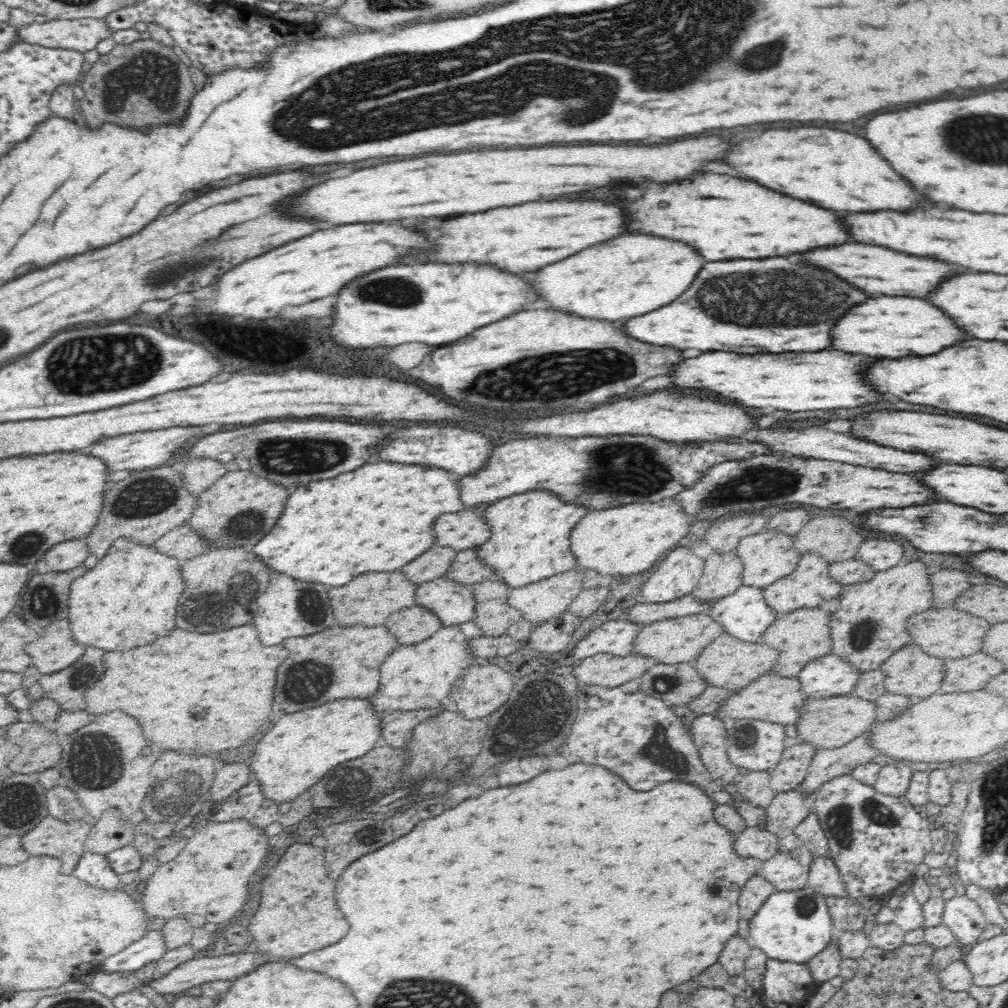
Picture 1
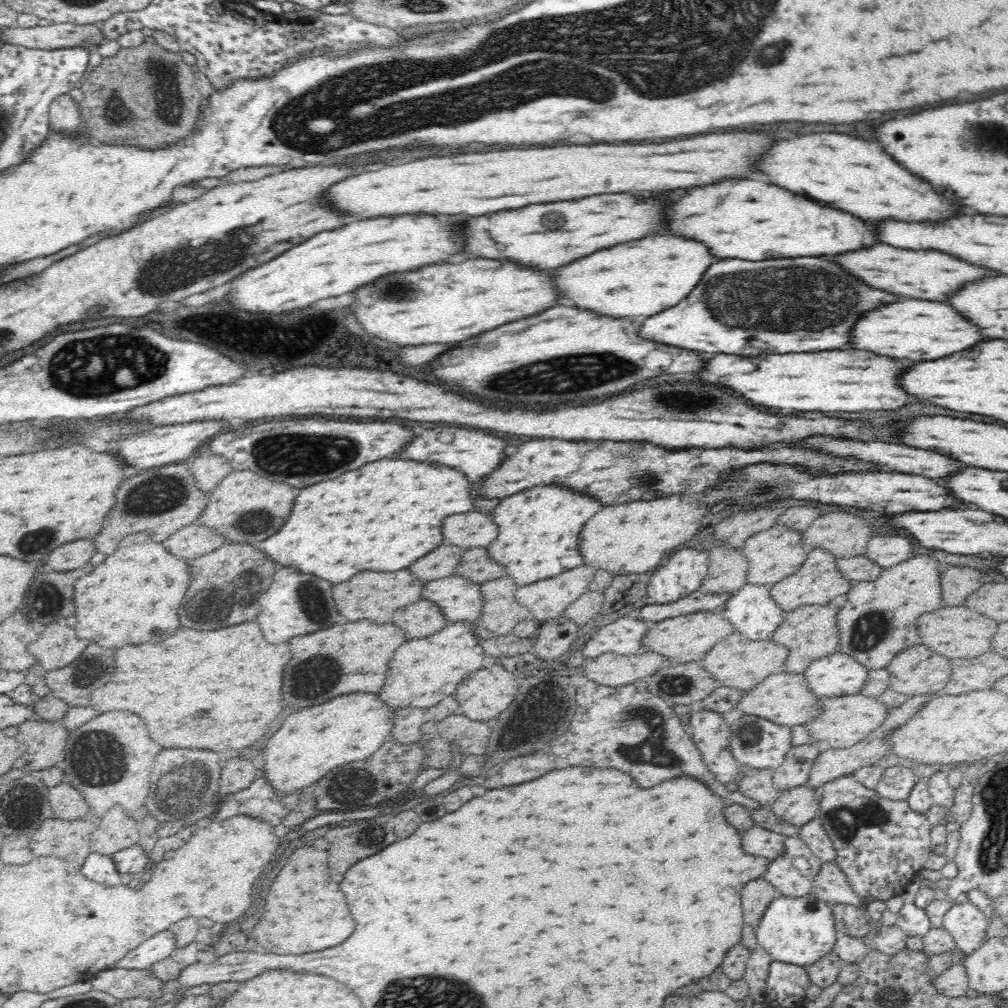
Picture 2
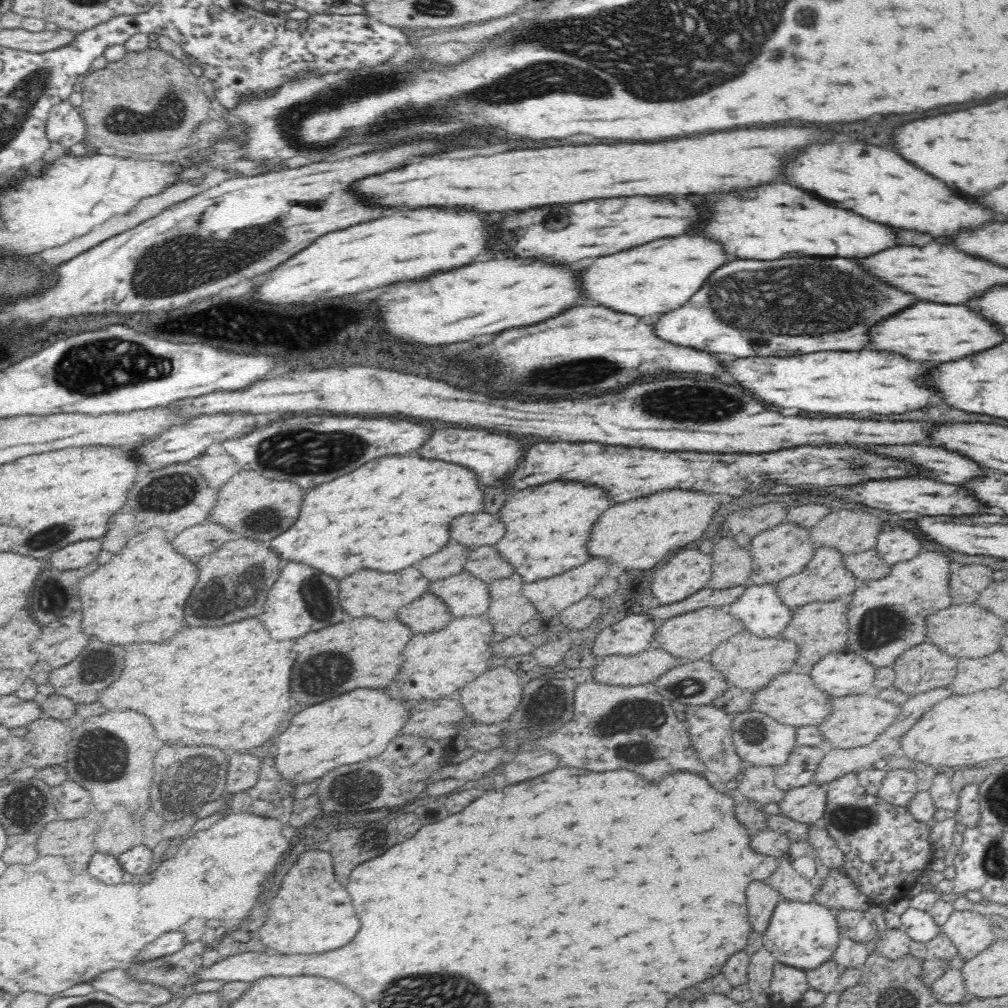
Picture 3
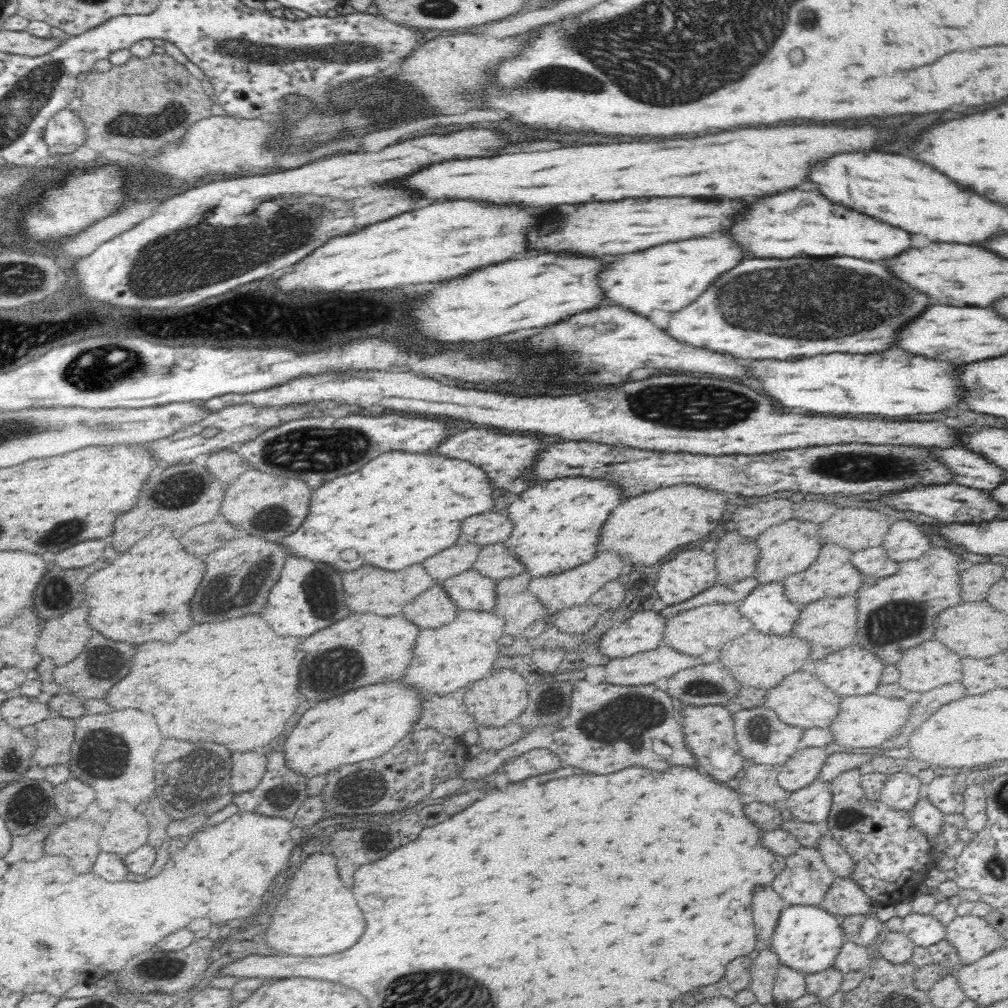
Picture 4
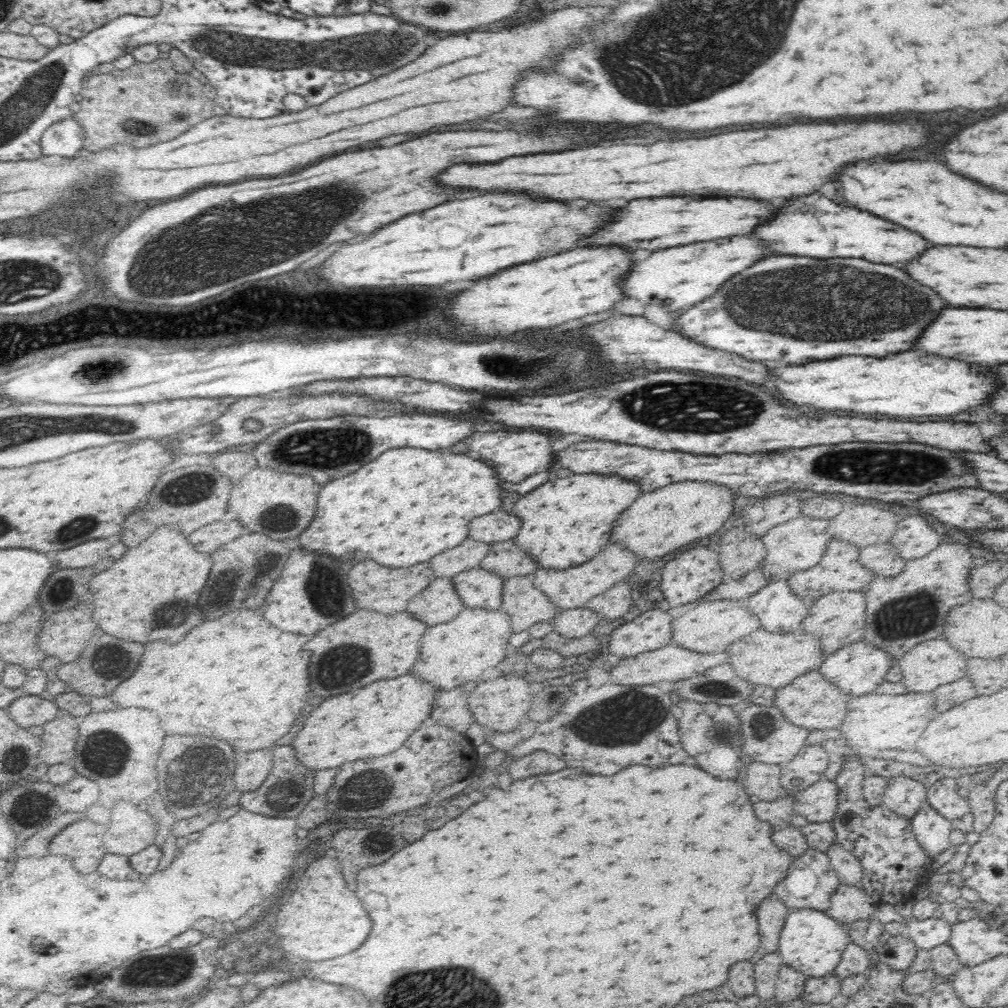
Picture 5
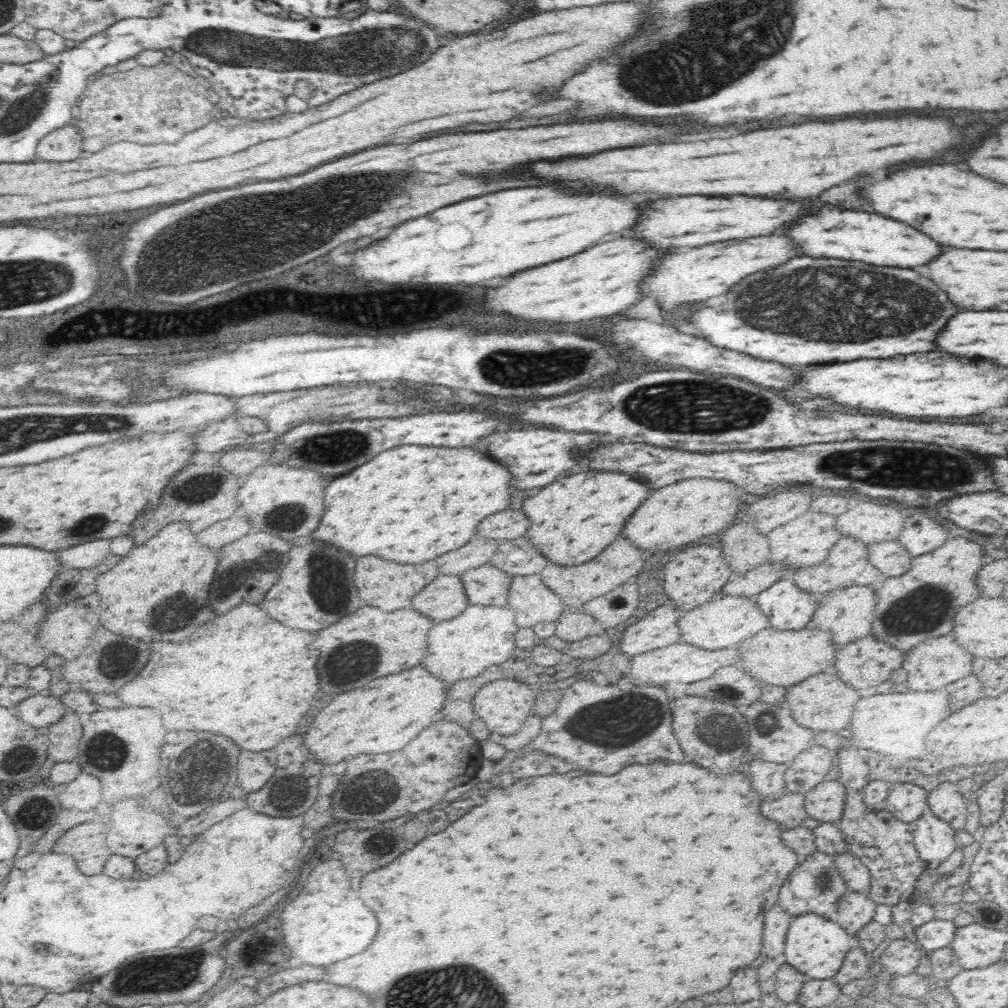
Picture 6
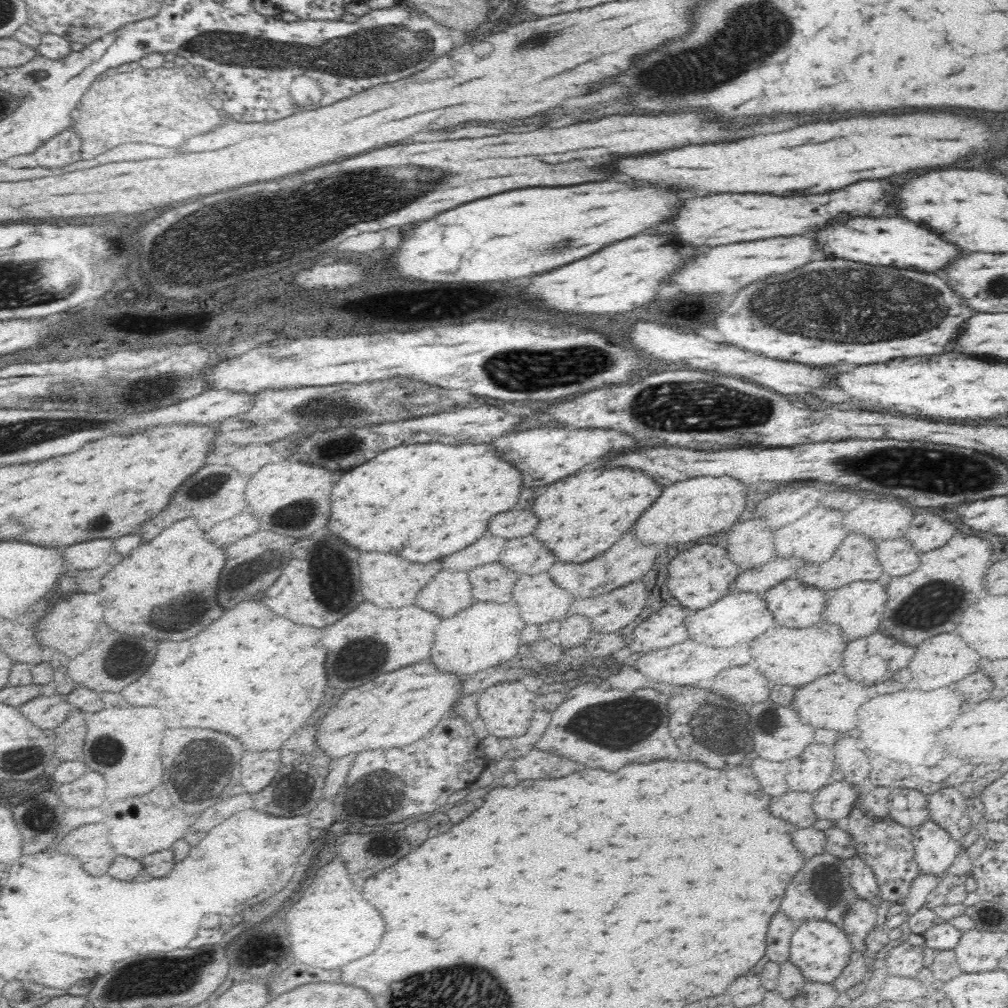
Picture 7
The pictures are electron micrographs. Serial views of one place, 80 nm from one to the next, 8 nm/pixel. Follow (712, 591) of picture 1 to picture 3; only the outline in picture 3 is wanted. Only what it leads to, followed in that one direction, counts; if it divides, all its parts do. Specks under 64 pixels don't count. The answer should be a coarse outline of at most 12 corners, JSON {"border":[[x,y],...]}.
{"border":[[734,538],[713,546],[714,566],[706,588],[748,583],[752,554]]}

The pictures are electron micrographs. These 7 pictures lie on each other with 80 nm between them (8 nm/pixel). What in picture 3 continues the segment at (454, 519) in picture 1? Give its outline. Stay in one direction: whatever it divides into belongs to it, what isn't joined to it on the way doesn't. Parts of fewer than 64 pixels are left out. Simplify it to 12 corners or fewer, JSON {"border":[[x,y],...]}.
{"border":[[494,514],[458,516],[452,540],[496,544],[506,526]]}

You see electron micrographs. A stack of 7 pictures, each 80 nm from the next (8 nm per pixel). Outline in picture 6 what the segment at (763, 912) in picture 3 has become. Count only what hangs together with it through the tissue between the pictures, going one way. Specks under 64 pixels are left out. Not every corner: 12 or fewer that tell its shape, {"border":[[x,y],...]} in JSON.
{"border":[[774,906],[764,920],[764,952],[784,956],[790,914]]}

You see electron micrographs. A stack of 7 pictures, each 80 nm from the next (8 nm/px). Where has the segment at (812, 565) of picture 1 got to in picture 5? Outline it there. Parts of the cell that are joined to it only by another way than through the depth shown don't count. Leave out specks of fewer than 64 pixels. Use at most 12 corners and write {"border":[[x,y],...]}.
{"border":[[830,542],[820,564],[792,574],[802,598],[860,590],[874,574],[860,550]]}

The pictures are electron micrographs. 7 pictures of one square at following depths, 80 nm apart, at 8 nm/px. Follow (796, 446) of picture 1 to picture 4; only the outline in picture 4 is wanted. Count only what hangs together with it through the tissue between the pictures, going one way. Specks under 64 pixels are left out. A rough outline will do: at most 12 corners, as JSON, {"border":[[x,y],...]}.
{"border":[[968,447],[932,448],[958,485],[998,488],[1006,476]]}

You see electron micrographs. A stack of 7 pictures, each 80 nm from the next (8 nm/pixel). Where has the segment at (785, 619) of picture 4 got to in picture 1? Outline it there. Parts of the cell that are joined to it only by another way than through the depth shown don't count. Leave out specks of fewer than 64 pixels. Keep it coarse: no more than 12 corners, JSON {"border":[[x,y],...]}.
{"border":[[744,584],[710,616],[726,632],[758,642],[776,622],[763,589]]}

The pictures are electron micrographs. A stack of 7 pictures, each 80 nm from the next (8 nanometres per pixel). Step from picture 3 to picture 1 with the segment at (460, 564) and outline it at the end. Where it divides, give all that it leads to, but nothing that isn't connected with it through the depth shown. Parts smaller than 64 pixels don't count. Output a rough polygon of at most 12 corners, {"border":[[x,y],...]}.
{"border":[[432,546],[402,570],[414,584],[444,577],[452,548]]}

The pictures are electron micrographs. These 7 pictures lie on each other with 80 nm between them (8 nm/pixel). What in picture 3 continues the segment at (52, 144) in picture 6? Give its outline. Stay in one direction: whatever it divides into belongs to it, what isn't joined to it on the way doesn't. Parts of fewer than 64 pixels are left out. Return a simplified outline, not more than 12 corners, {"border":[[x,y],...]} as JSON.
{"border":[[69,101],[49,112],[45,133],[66,150],[82,142],[86,127]]}

